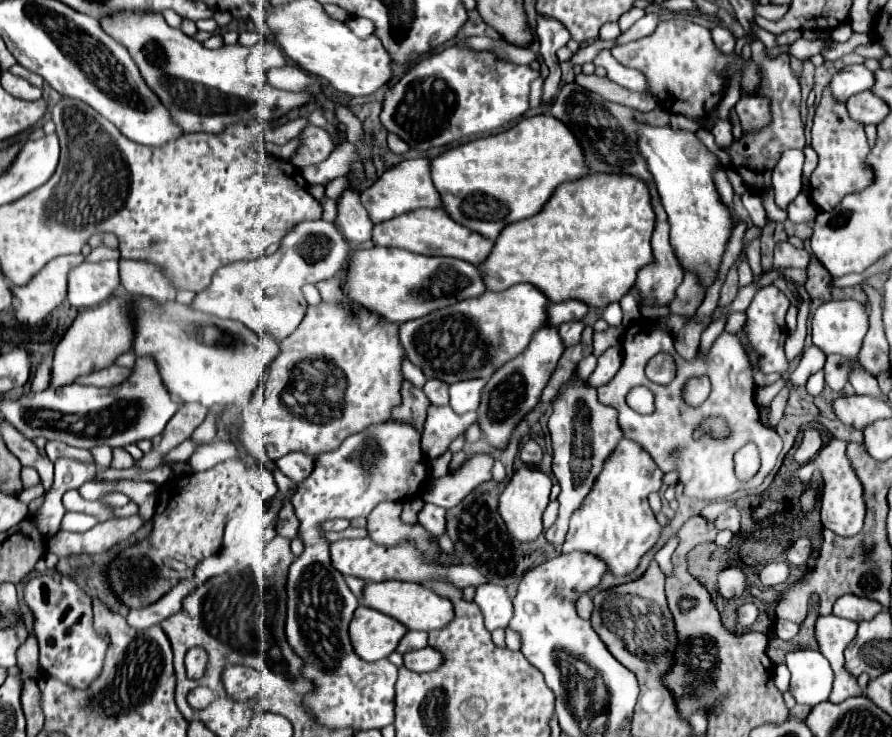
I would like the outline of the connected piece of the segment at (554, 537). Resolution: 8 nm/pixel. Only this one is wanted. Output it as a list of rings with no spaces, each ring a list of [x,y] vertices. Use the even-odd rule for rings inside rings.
[[[578,373],[574,375],[558,389],[556,399],[552,401],[552,415],[548,419],[548,429],[552,437],[552,449],[554,449],[554,461],[552,469],[560,483],[560,495],[558,495],[558,519],[554,525],[546,531],[547,540],[553,545],[562,545],[568,531],[568,519],[582,505],[586,493],[590,493],[598,473],[602,471],[602,465],[606,457],[612,453],[616,443],[622,437],[622,431],[618,429],[618,411],[614,407],[606,407],[596,399],[596,389],[588,387],[586,381],[578,379]],[[578,427],[590,427],[592,429],[592,441],[578,445]]]

